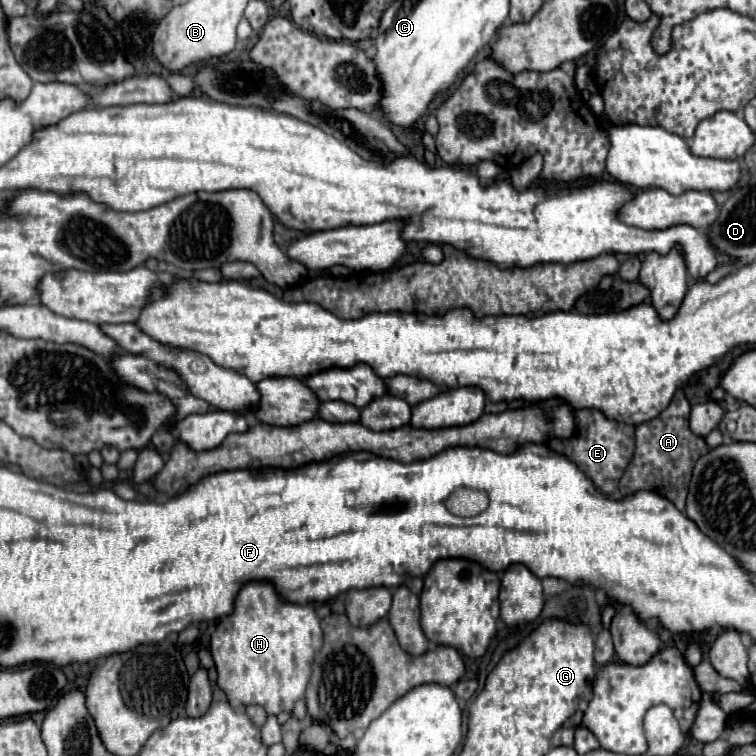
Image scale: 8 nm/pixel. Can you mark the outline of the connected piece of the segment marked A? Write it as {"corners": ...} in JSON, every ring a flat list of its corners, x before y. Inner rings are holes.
{"corners":[[678,391,672,403,656,419,636,427,634,457,618,483,622,495,632,495,640,489,654,491,670,499,680,511,684,511,686,495,688,495,688,481,692,479,692,469,696,461,704,453,708,453,708,445,704,443,704,439,694,435,688,429,688,417,690,417,690,403,684,391]]}

